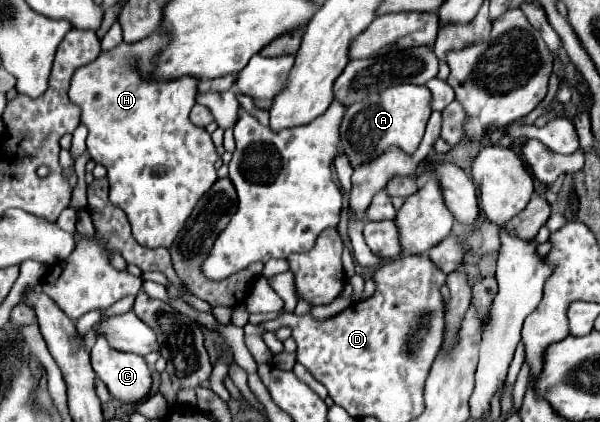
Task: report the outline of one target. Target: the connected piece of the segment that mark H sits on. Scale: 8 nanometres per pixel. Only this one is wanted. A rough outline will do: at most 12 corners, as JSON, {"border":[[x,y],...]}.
{"border":[[165,34],[75,70],[69,100],[133,238],[169,248],[219,154]]}

